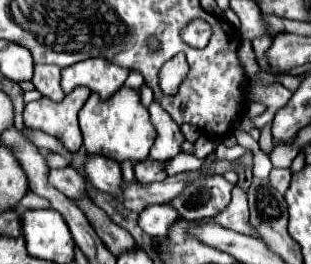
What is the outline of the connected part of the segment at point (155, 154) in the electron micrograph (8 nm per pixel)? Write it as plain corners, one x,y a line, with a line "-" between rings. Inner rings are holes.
155,100
149,104
149,114
157,128
157,138
149,156
153,160
165,162
181,154
181,144
185,142
185,136
181,134
181,128
175,124
175,120

